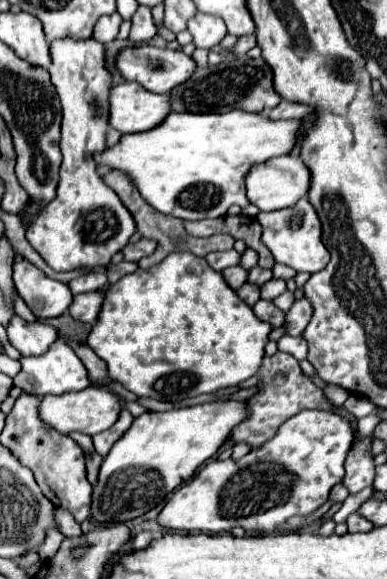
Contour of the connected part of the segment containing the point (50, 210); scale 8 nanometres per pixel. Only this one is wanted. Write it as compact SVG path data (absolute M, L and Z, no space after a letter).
M68 37L50 43L52 63L48 71L62 101L60 149L64 161L60 167L58 195L28 227L26 239L54 271L108 265L112 255L118 253L136 231L132 215L116 197L116 193L104 185L104 179L98 173L98 165L94 161L94 155L106 149L106 133L110 129L108 99L112 75L106 69L104 51L106 47L92 37L88 41L76 41Z

